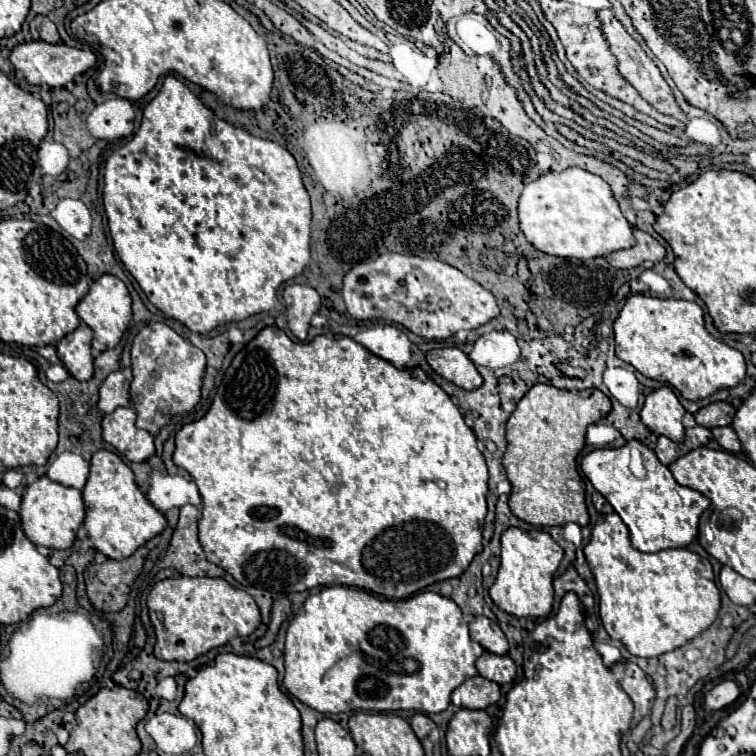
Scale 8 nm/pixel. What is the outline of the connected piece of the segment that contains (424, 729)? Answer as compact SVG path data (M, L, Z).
M415 714L415 716L411 718L411 728L413 728L413 732L417 734L417 738L423 740L423 738L427 738L429 732L435 728L435 722L433 722L429 716L425 716L425 714Z

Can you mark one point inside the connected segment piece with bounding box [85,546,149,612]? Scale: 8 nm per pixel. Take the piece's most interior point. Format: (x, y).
(108, 584)

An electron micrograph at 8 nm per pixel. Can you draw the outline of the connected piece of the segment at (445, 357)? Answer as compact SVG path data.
M437 348L427 352L427 364L445 380L457 384L463 390L477 390L483 384L481 374L459 348Z

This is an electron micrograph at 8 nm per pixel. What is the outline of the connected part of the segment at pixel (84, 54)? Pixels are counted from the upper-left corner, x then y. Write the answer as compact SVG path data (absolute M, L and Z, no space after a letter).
M33 40L33 42L25 42L25 44L15 46L11 50L9 60L11 60L13 68L19 70L29 84L61 88L61 86L67 86L69 82L73 82L75 76L93 68L97 62L97 56L89 50L79 50L79 48L65 46L65 44L47 44L41 40Z

